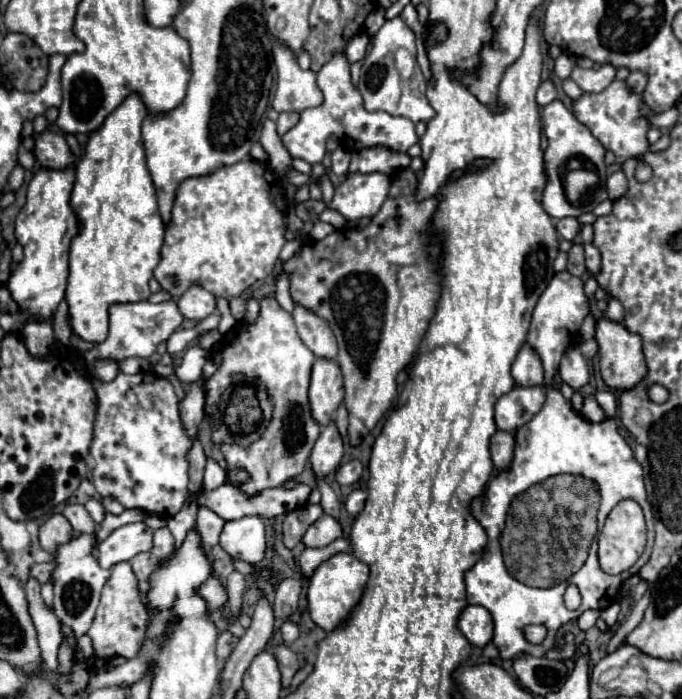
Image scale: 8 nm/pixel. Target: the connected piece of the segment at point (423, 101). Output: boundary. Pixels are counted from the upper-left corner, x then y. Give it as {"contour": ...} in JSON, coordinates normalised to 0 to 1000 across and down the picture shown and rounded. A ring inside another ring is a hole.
{"contour":[[[582,23],[576,29],[567,29],[559,43],[547,52],[547,66],[535,80],[532,92],[532,109],[525,123],[531,136],[534,153],[538,159],[560,157],[576,166],[591,166],[606,175],[626,175],[638,166],[638,157],[629,152],[629,143],[623,137],[623,114],[620,103],[611,92],[611,69],[609,69],[609,46]],[[535,112],[550,112],[550,129],[544,129]]]}

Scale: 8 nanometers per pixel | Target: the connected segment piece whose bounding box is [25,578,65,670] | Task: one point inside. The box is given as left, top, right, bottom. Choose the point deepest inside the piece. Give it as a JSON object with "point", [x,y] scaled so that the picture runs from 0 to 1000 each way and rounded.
{"point":[73,910]}

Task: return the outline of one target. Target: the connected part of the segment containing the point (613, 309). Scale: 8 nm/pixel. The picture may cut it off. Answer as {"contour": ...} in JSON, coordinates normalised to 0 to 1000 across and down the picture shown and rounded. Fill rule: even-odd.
{"contour":[[[896,426],[896,429],[893,429],[893,441],[890,441],[887,452],[890,452],[893,458],[899,458],[899,461],[911,461],[911,458],[913,458],[913,452],[916,452],[916,443],[913,443],[911,432],[905,432],[902,426]]]}

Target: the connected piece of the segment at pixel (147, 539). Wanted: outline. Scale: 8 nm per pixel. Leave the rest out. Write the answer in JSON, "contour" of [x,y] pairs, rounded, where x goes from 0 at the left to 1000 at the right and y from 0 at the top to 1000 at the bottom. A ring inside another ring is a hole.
{"contour":[[[213,747],[186,750],[186,753],[177,753],[177,755],[166,758],[166,761],[160,764],[160,770],[145,778],[142,801],[145,801],[145,807],[148,807],[151,813],[163,813],[163,810],[172,807],[172,804],[192,801],[192,798],[195,798],[198,793],[204,793],[204,790],[216,790],[221,781],[224,781],[224,758],[221,758]]]}

